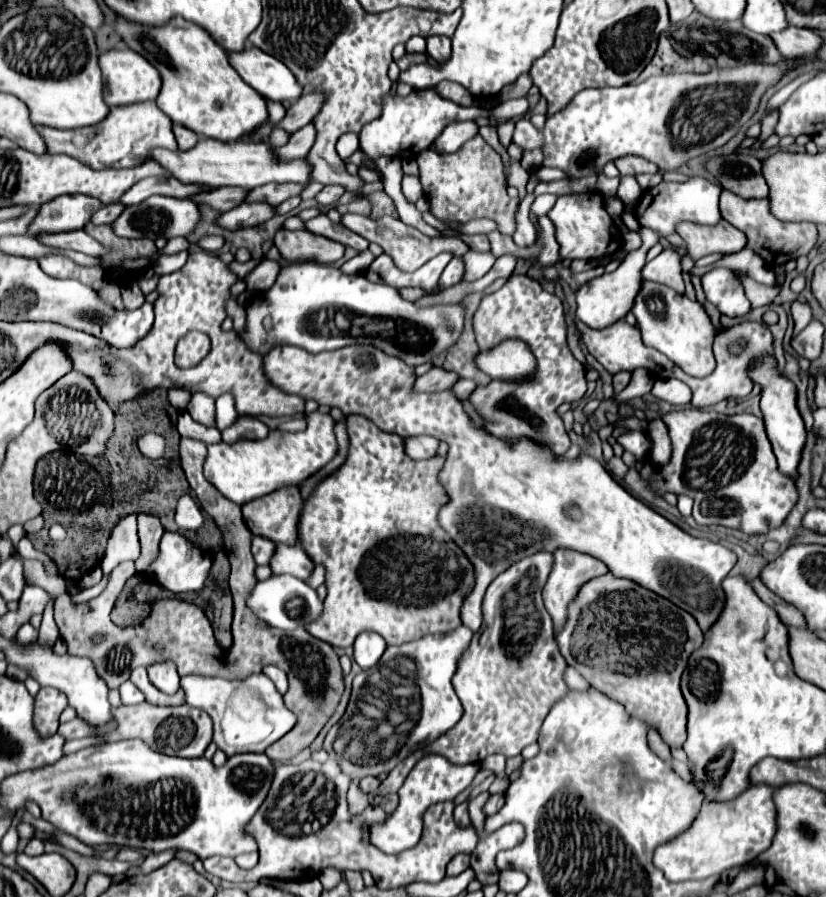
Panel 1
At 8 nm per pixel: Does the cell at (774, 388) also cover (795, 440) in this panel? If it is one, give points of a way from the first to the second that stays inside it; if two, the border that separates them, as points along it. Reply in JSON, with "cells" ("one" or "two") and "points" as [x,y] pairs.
{"cells":"one","points":[[770,395]]}

